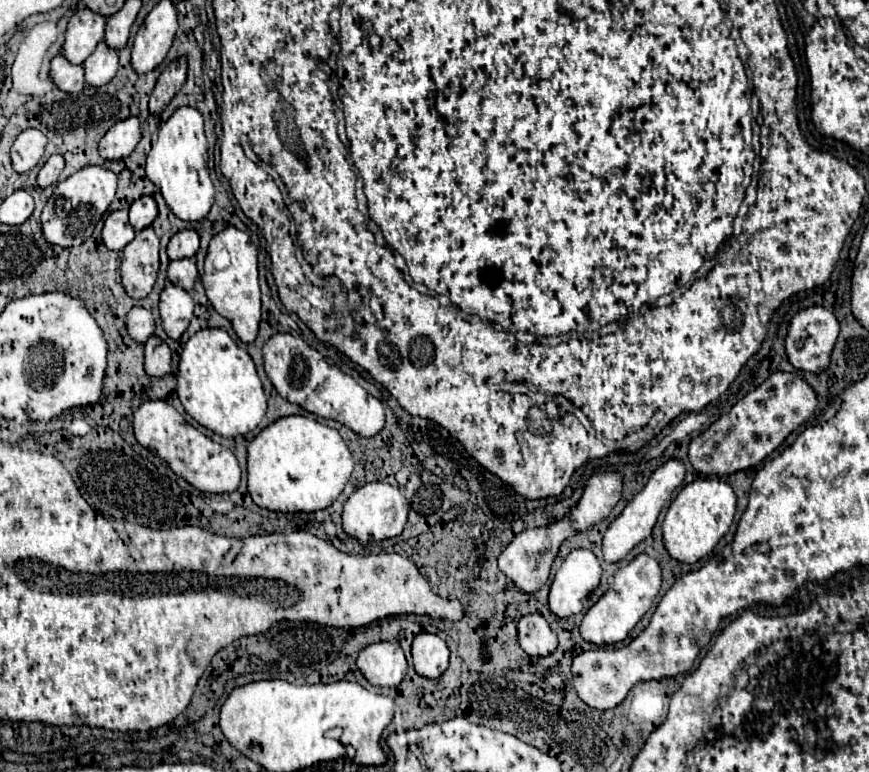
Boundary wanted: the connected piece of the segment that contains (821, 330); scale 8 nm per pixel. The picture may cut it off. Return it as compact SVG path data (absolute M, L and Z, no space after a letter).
M809 307L809 309L799 311L793 317L793 321L789 325L789 335L785 341L785 351L787 351L791 365L797 371L823 373L829 367L829 357L831 357L837 337L839 337L839 325L837 325L835 315L823 307Z

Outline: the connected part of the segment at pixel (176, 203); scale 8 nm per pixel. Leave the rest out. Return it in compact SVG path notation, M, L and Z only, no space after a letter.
M179 107L159 127L157 141L147 155L147 177L163 193L171 211L183 221L203 219L213 205L213 183L207 169L207 139L203 115L193 107Z

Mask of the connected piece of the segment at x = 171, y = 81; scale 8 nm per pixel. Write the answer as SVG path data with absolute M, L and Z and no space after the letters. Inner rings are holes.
M171 61L157 79L153 95L149 99L149 111L153 115L161 113L167 107L167 103L175 97L175 93L183 87L185 79L187 79L187 61Z

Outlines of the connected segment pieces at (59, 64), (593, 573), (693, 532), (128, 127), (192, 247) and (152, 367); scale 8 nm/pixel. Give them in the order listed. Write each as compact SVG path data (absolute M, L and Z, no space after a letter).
M57 55L51 61L51 79L59 89L67 93L79 93L85 85L85 69L83 65L73 65L67 61L65 55Z
M589 549L571 551L551 583L549 589L551 611L561 619L581 613L589 593L597 589L601 573L603 569L593 551Z
M719 477L697 479L681 489L667 509L663 521L663 543L673 559L679 563L697 563L701 557L709 555L719 539L727 533L733 523L737 509L737 497L731 485Z
M129 117L117 125L113 125L99 143L99 153L109 159L117 161L133 153L137 143L141 141L141 121L139 117Z
M183 229L175 233L167 245L169 259L193 257L197 251L199 251L199 235L195 229Z
M157 335L145 343L145 373L151 377L165 377L171 371L171 349Z

